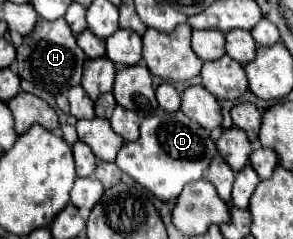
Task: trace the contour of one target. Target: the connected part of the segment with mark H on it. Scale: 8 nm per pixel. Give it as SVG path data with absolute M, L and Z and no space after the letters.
M39 19L35 29L23 37L21 47L17 47L17 73L21 79L33 83L35 87L39 87L51 95L67 93L69 87L79 85L79 77L81 77L85 59L87 59L87 55L77 45L73 31L65 19L57 19L57 21Z

